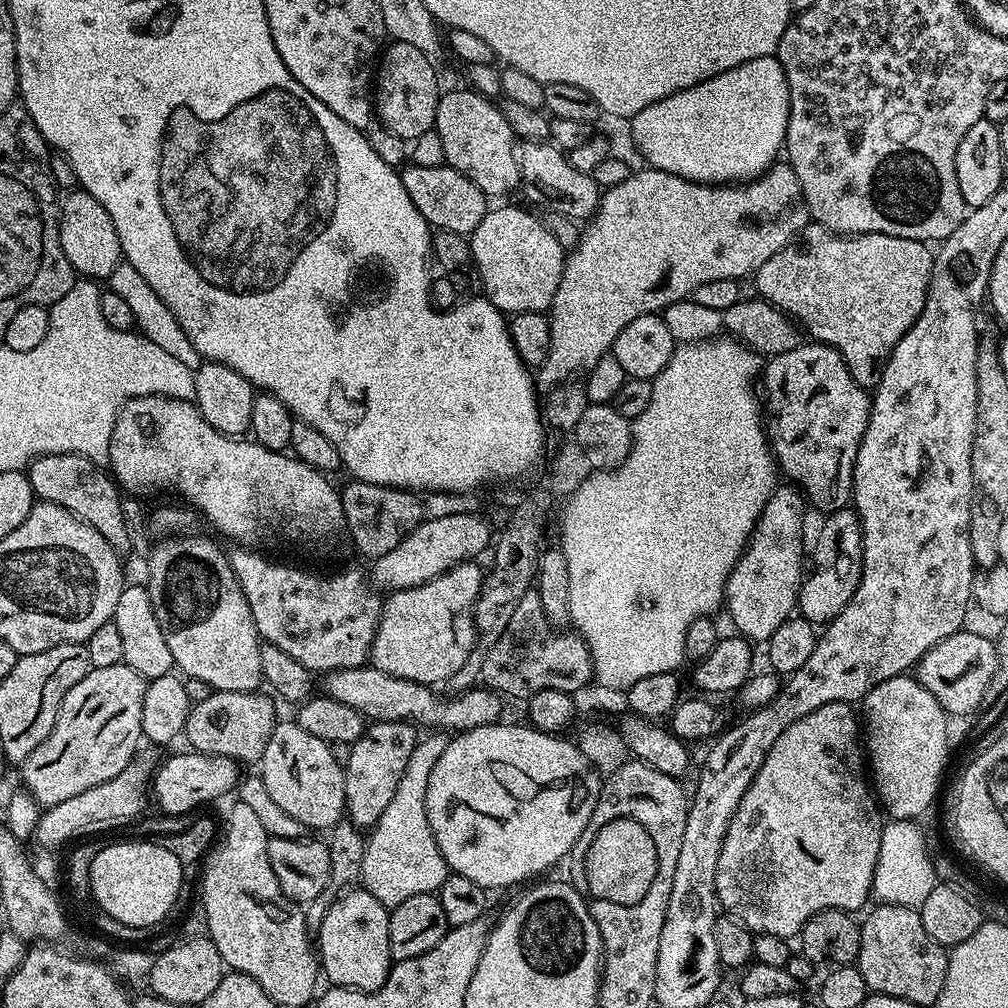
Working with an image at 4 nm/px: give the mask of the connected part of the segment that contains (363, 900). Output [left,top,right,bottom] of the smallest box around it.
[318,886,394,992]

